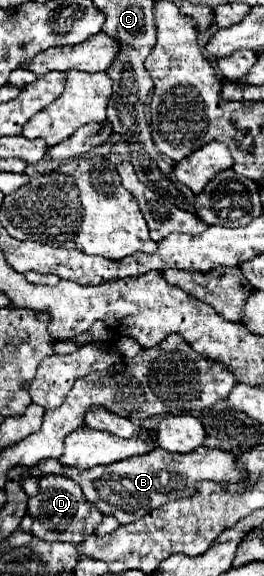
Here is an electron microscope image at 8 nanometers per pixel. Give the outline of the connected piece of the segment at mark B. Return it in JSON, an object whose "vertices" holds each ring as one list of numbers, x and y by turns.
{"vertices":[[155,448,153,452,145,456,131,456,129,460,113,462,109,466,97,466,89,470,81,468,65,468,59,460,41,460,37,464,37,470,45,474,61,474,79,484,85,498,103,514,115,516,121,524,129,524,133,520,139,520,141,516,149,514,153,508,177,500,181,496,191,496,195,490,195,484,199,480,241,480,241,472,235,468,235,456,231,452,223,452,217,448,195,448,187,454,173,454,165,452,163,448]]}

